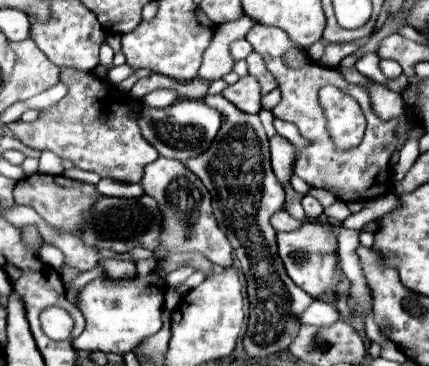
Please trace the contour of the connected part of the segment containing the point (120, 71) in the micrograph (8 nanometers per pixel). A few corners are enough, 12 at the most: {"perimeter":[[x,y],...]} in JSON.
{"perimeter":[[127,64],[114,66],[107,78],[114,85],[134,73]]}

